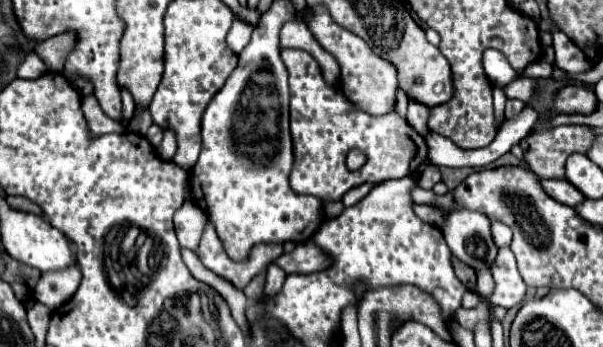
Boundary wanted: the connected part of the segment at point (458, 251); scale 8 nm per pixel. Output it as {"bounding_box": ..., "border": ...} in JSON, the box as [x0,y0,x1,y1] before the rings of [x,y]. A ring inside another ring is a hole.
{"bounding_box":[441,209,497,299],"border":[[[457,209],[457,211],[451,211],[447,215],[445,225],[441,227],[451,253],[457,259],[461,259],[465,265],[471,265],[477,271],[477,293],[481,297],[485,297],[485,299],[489,299],[493,295],[493,277],[489,275],[489,263],[493,263],[493,259],[497,255],[497,247],[493,245],[489,225],[491,225],[489,219],[485,215],[481,215],[481,213]]]}

